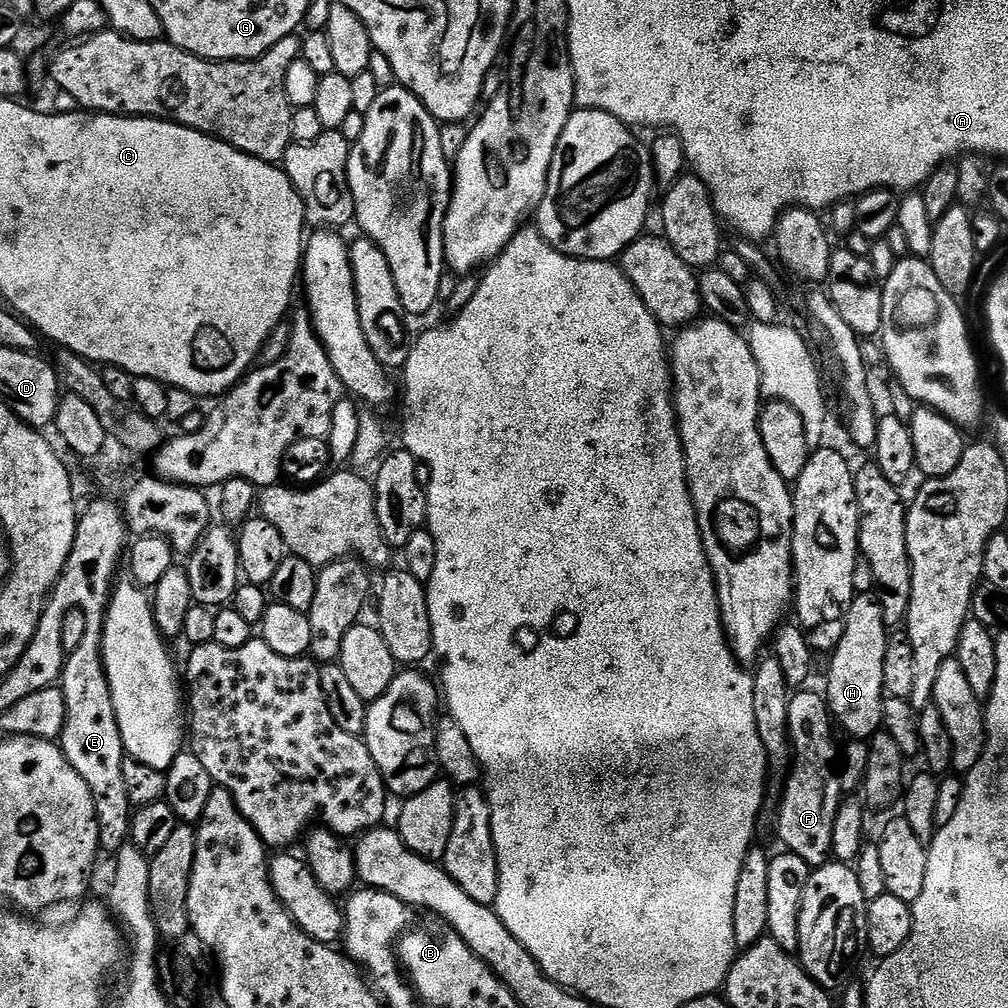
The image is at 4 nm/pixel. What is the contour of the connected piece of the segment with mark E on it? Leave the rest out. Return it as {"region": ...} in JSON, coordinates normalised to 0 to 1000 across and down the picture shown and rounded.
{"region":[[[103,575],[103,579],[91,578],[91,581],[79,578],[79,583],[83,583],[81,587],[87,589],[81,593],[77,603],[85,613],[87,629],[83,630],[81,637],[66,650],[63,668],[58,676],[65,700],[63,722],[59,728],[58,737],[63,745],[65,756],[73,760],[77,772],[81,772],[81,776],[85,776],[89,784],[95,814],[99,820],[99,840],[108,847],[118,845],[121,838],[128,834],[133,805],[133,799],[127,795],[125,788],[125,776],[121,772],[125,747],[99,647],[98,629],[102,626],[103,610],[110,594],[112,577],[113,575]]]}

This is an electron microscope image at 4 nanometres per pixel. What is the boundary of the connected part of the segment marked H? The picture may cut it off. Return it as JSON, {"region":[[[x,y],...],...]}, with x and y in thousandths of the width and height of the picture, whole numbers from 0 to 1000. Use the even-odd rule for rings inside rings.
{"region":[[[846,590],[837,612],[837,628],[824,648],[821,659],[821,704],[830,719],[834,718],[842,731],[860,735],[876,719],[876,698],[879,691],[875,661],[881,640],[882,624],[877,622],[875,605],[868,590]]]}

